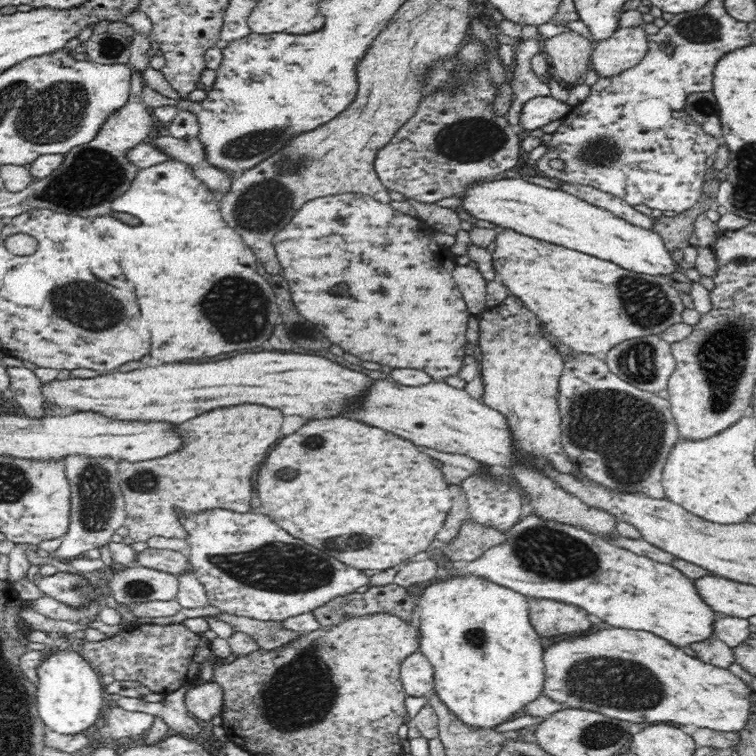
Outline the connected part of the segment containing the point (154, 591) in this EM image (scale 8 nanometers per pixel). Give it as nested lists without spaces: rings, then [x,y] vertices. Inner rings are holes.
[[[139,566],[114,573],[108,590],[119,604],[174,600],[178,591],[178,576]]]

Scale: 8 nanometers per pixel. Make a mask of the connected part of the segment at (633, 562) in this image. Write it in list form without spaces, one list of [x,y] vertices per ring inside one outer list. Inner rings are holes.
[[[532,514],[516,523],[507,532],[506,542],[490,548],[480,558],[469,562],[466,568],[454,570],[444,576],[438,574],[432,580],[410,586],[407,590],[410,595],[420,596],[431,584],[452,577],[469,576],[488,579],[496,585],[510,588],[525,597],[550,599],[578,606],[588,614],[596,614],[600,620],[608,622],[610,626],[616,626],[616,628],[654,632],[656,636],[670,640],[670,643],[678,648],[704,642],[712,637],[714,623],[721,616],[712,610],[706,602],[702,602],[702,597],[698,594],[694,581],[689,579],[680,569],[668,564],[660,564],[646,556],[634,554],[634,552],[614,545],[610,540],[600,539],[600,537],[572,527],[572,525],[544,521]]]

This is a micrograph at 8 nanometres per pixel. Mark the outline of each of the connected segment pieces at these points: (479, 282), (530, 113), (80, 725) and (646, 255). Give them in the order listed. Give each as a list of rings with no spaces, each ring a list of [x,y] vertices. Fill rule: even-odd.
[[[468,265],[456,266],[453,270],[453,280],[458,286],[470,314],[478,316],[487,308],[486,287],[488,282],[484,280],[478,269]]]
[[[552,95],[532,98],[522,107],[519,125],[524,130],[536,130],[554,120],[561,120],[571,108],[567,101],[557,100]]]
[[[58,649],[38,665],[37,675],[38,712],[48,730],[71,736],[94,730],[96,721],[102,716],[105,689],[98,672],[81,653]]]
[[[503,175],[492,180],[476,180],[456,194],[461,209],[476,220],[512,229],[522,235],[550,244],[574,249],[599,259],[610,261],[622,269],[652,276],[674,276],[690,265],[678,263],[653,229],[644,229],[618,218],[612,212],[598,208],[585,200],[561,190],[536,185],[521,176]]]

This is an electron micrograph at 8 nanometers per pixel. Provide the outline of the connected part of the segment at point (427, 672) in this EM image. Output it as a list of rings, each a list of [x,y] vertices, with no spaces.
[[[419,651],[402,661],[402,682],[410,696],[424,696],[433,691],[433,666]]]

